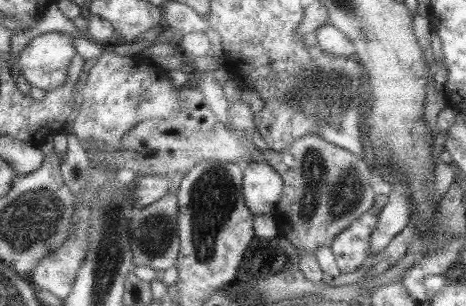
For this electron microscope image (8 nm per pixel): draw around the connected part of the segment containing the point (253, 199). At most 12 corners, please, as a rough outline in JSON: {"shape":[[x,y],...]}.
{"shape":[[266,162],[241,171],[244,205],[274,214],[282,180]]}

